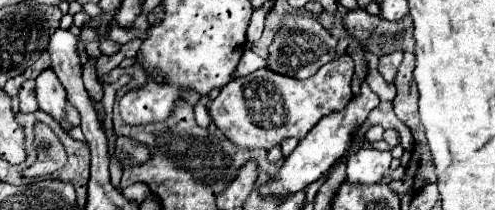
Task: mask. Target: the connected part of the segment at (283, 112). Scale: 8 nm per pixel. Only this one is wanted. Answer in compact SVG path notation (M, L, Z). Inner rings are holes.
M349 55L329 61L313 77L301 81L279 75L271 69L259 69L251 77L235 77L213 99L209 113L217 129L237 147L269 149L285 137L303 139L321 117L333 109L345 107L351 99L351 79L355 63Z

